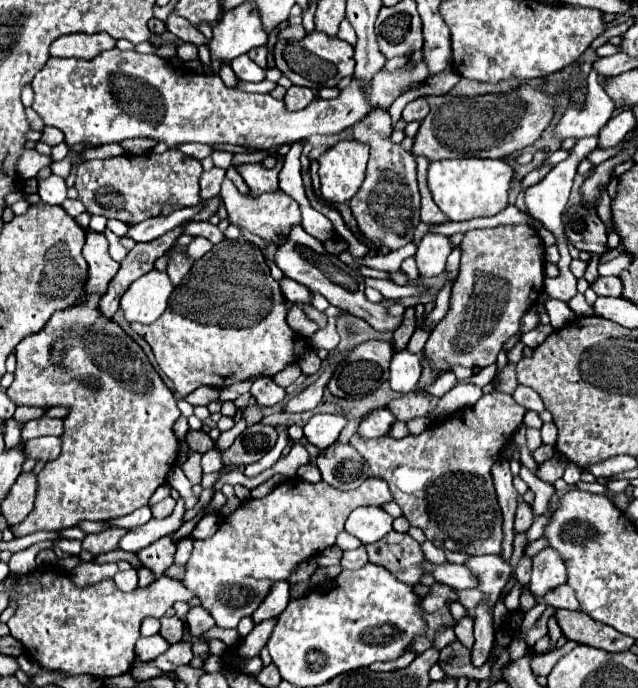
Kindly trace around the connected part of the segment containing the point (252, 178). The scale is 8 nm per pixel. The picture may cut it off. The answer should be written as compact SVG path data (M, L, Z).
M277 162L272 169L264 167L262 163L240 163L236 165L238 173L244 177L248 183L250 191L254 197L260 197L262 193L274 193L274 189L280 189L280 171L283 167L281 162Z

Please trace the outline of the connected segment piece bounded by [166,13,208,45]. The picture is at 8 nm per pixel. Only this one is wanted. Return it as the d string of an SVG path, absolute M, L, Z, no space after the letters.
M170 13L168 21L166 21L166 27L170 33L174 33L178 39L182 41L190 41L194 45L202 45L202 43L208 43L206 37L194 27L190 25L190 21L186 21L184 17L178 17L176 13Z

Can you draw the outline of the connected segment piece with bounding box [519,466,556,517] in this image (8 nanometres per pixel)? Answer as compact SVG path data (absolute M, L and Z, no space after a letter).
M524 466L521 468L519 477L534 492L534 517L540 517L546 511L549 500L556 491L555 486L540 480Z

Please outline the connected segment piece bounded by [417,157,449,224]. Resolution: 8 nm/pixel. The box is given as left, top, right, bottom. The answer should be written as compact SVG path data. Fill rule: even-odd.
M420 157L420 167L417 167L418 185L421 194L420 220L427 224L440 224L449 219L440 211L434 203L432 195L427 187L427 169L429 161L425 157Z

